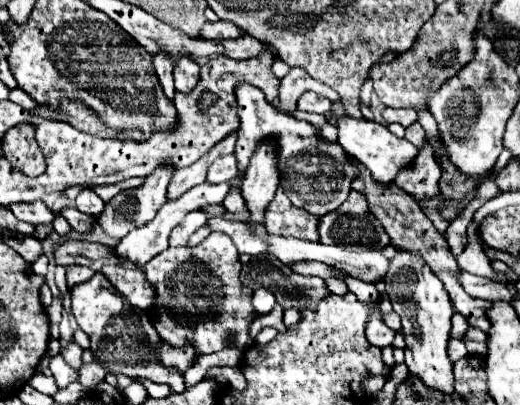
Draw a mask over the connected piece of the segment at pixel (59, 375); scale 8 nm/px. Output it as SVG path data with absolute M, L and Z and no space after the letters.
M59 353L49 357L49 369L51 369L51 373L53 373L53 377L61 389L67 387L69 383L77 381L77 371L73 367L69 367L67 361Z

